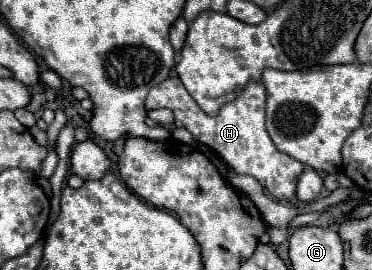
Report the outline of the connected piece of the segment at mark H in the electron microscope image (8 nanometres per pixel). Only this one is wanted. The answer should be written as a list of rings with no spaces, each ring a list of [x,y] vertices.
[[[169,77],[149,91],[145,109],[171,109],[175,113],[175,127],[185,127],[199,143],[211,147],[237,173],[255,177],[263,185],[263,189],[267,189],[277,201],[287,201],[295,195],[297,179],[303,173],[303,165],[297,159],[291,159],[289,155],[277,151],[277,147],[271,143],[271,137],[265,131],[265,97],[267,95],[263,83],[251,81],[237,95],[237,99],[225,103],[217,115],[205,115],[205,111],[191,99],[183,83],[179,83],[179,77]]]

